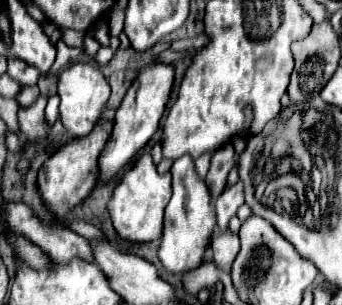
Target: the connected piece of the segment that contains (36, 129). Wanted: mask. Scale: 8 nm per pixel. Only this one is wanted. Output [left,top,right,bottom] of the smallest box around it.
[17,96,47,142]

